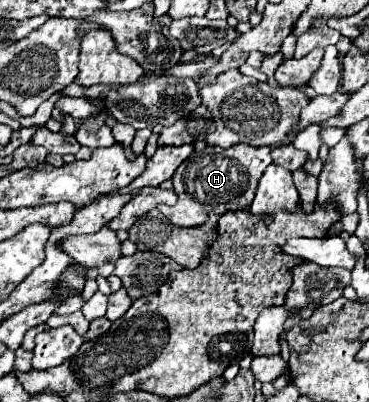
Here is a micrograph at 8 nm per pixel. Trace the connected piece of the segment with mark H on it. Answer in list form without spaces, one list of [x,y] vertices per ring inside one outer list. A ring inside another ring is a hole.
[[[208,145],[204,151],[194,151],[174,173],[172,183],[178,195],[176,205],[158,205],[164,217],[176,227],[198,227],[208,219],[208,213],[226,213],[250,209],[258,181],[266,167],[272,163],[274,147],[232,145],[230,149]],[[248,173],[248,177],[246,177]]]

